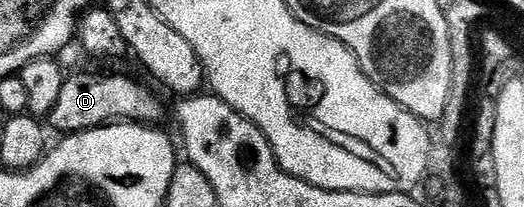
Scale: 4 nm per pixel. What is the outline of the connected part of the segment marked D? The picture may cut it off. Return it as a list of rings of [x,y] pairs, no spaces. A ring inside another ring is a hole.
[[[79,73],[64,80],[61,96],[49,114],[49,122],[59,135],[70,135],[116,123],[155,127],[162,117],[163,101],[149,86],[131,77],[114,77],[111,73]]]

